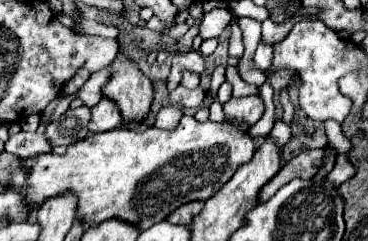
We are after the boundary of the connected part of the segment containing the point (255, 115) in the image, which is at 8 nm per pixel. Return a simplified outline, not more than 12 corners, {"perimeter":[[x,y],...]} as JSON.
{"perimeter":[[259,95],[231,97],[223,103],[227,119],[255,125],[263,117]]}

